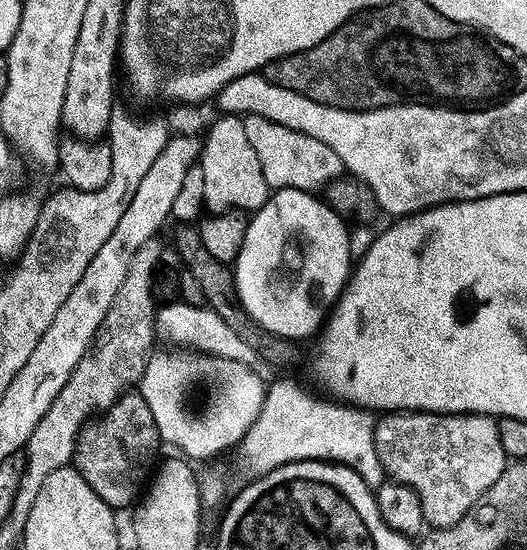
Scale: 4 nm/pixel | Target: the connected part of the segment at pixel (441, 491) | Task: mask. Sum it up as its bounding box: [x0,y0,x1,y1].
[375,412,509,527]

